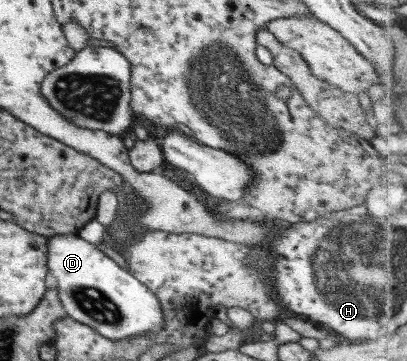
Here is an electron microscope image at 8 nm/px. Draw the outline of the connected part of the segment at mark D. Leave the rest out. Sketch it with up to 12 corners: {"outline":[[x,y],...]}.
{"outline":[[77,233],[49,236],[66,314],[106,339],[166,323],[159,299]]}

